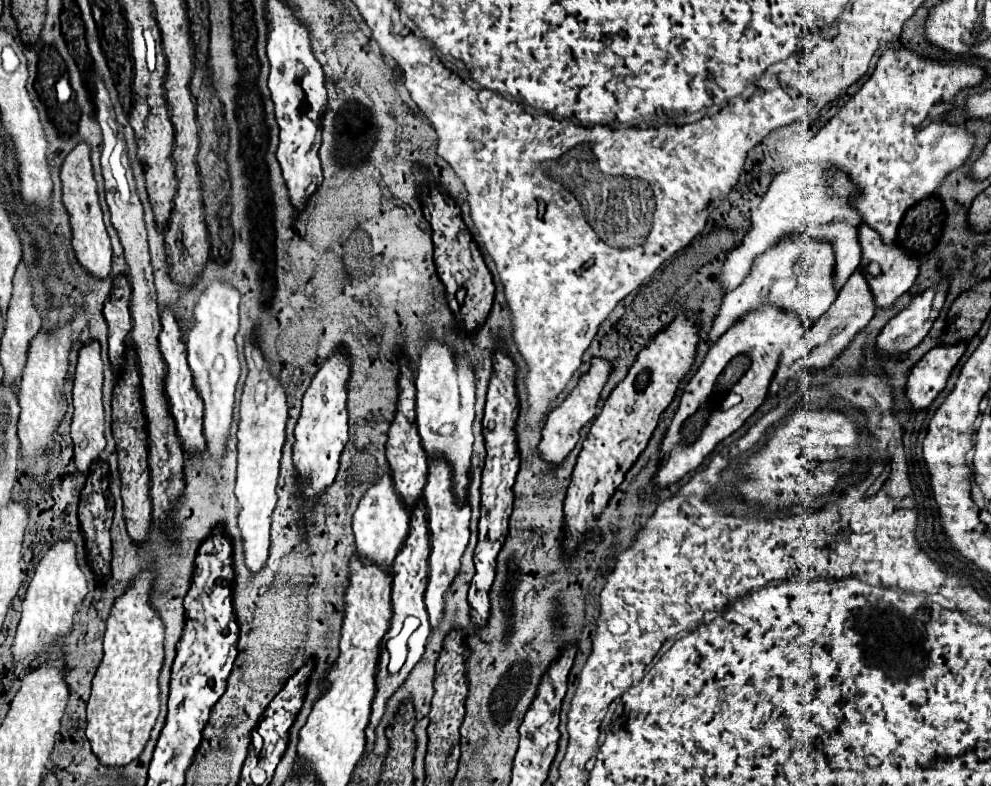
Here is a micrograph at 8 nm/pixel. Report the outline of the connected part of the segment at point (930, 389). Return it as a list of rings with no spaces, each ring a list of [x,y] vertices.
[[[966,342],[954,346],[936,346],[918,360],[906,378],[906,398],[912,410],[924,410],[942,392],[946,380],[966,350]]]

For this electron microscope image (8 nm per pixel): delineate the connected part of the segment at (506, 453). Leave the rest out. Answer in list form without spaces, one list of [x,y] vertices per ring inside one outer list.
[[[494,354],[494,374],[488,388],[488,400],[486,400],[486,412],[484,412],[484,438],[486,438],[486,464],[482,470],[482,504],[480,504],[480,522],[478,522],[478,546],[474,552],[474,564],[476,574],[472,578],[470,590],[468,590],[468,604],[470,604],[470,620],[474,626],[474,632],[480,632],[484,624],[488,624],[490,618],[490,588],[496,576],[496,558],[502,550],[502,544],[508,536],[508,518],[512,512],[512,484],[518,472],[518,448],[516,448],[516,434],[514,434],[514,422],[518,418],[518,400],[514,392],[514,362],[504,354]]]

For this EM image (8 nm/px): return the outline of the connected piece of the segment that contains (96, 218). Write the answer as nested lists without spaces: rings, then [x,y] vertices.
[[[88,144],[76,146],[62,164],[62,202],[70,216],[72,226],[72,248],[76,254],[78,264],[96,280],[106,280],[112,270],[112,246],[102,222],[102,210],[98,204],[96,180],[92,176],[92,162],[90,162],[90,148]]]

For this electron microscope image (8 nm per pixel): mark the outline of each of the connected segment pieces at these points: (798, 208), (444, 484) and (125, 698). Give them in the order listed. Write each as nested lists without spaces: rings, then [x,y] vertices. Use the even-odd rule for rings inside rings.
[[[802,164],[776,176],[750,218],[750,230],[742,242],[728,252],[724,268],[720,270],[720,276],[716,276],[716,280],[720,280],[722,292],[728,294],[746,280],[760,252],[766,252],[772,244],[778,244],[778,240],[796,234],[806,234],[814,240],[828,240],[828,244],[832,244],[832,250],[836,252],[836,290],[840,290],[850,274],[860,266],[856,226],[862,224],[862,218],[850,208],[854,198],[852,192],[856,192],[856,186],[852,186],[852,182],[848,182],[840,170],[824,164]]]
[[[432,460],[430,462],[430,474],[428,474],[428,484],[424,488],[424,494],[422,494],[422,500],[426,504],[426,516],[428,516],[428,536],[430,536],[430,558],[428,558],[428,588],[424,592],[424,602],[426,602],[426,608],[428,608],[428,614],[430,614],[430,626],[432,630],[436,630],[434,626],[438,626],[442,620],[444,620],[444,608],[446,608],[446,602],[444,602],[444,594],[446,590],[452,586],[454,578],[458,576],[460,572],[460,560],[462,560],[462,554],[466,550],[466,544],[468,544],[468,522],[470,522],[470,506],[468,502],[460,508],[456,506],[456,498],[452,494],[452,472],[450,472],[450,466],[444,462],[444,460]]]
[[[142,572],[126,594],[116,600],[106,624],[104,658],[94,676],[86,708],[86,738],[102,766],[124,768],[136,760],[142,754],[160,712],[158,674],[164,660],[164,624],[160,622],[158,612],[148,604],[150,584],[152,574]]]

